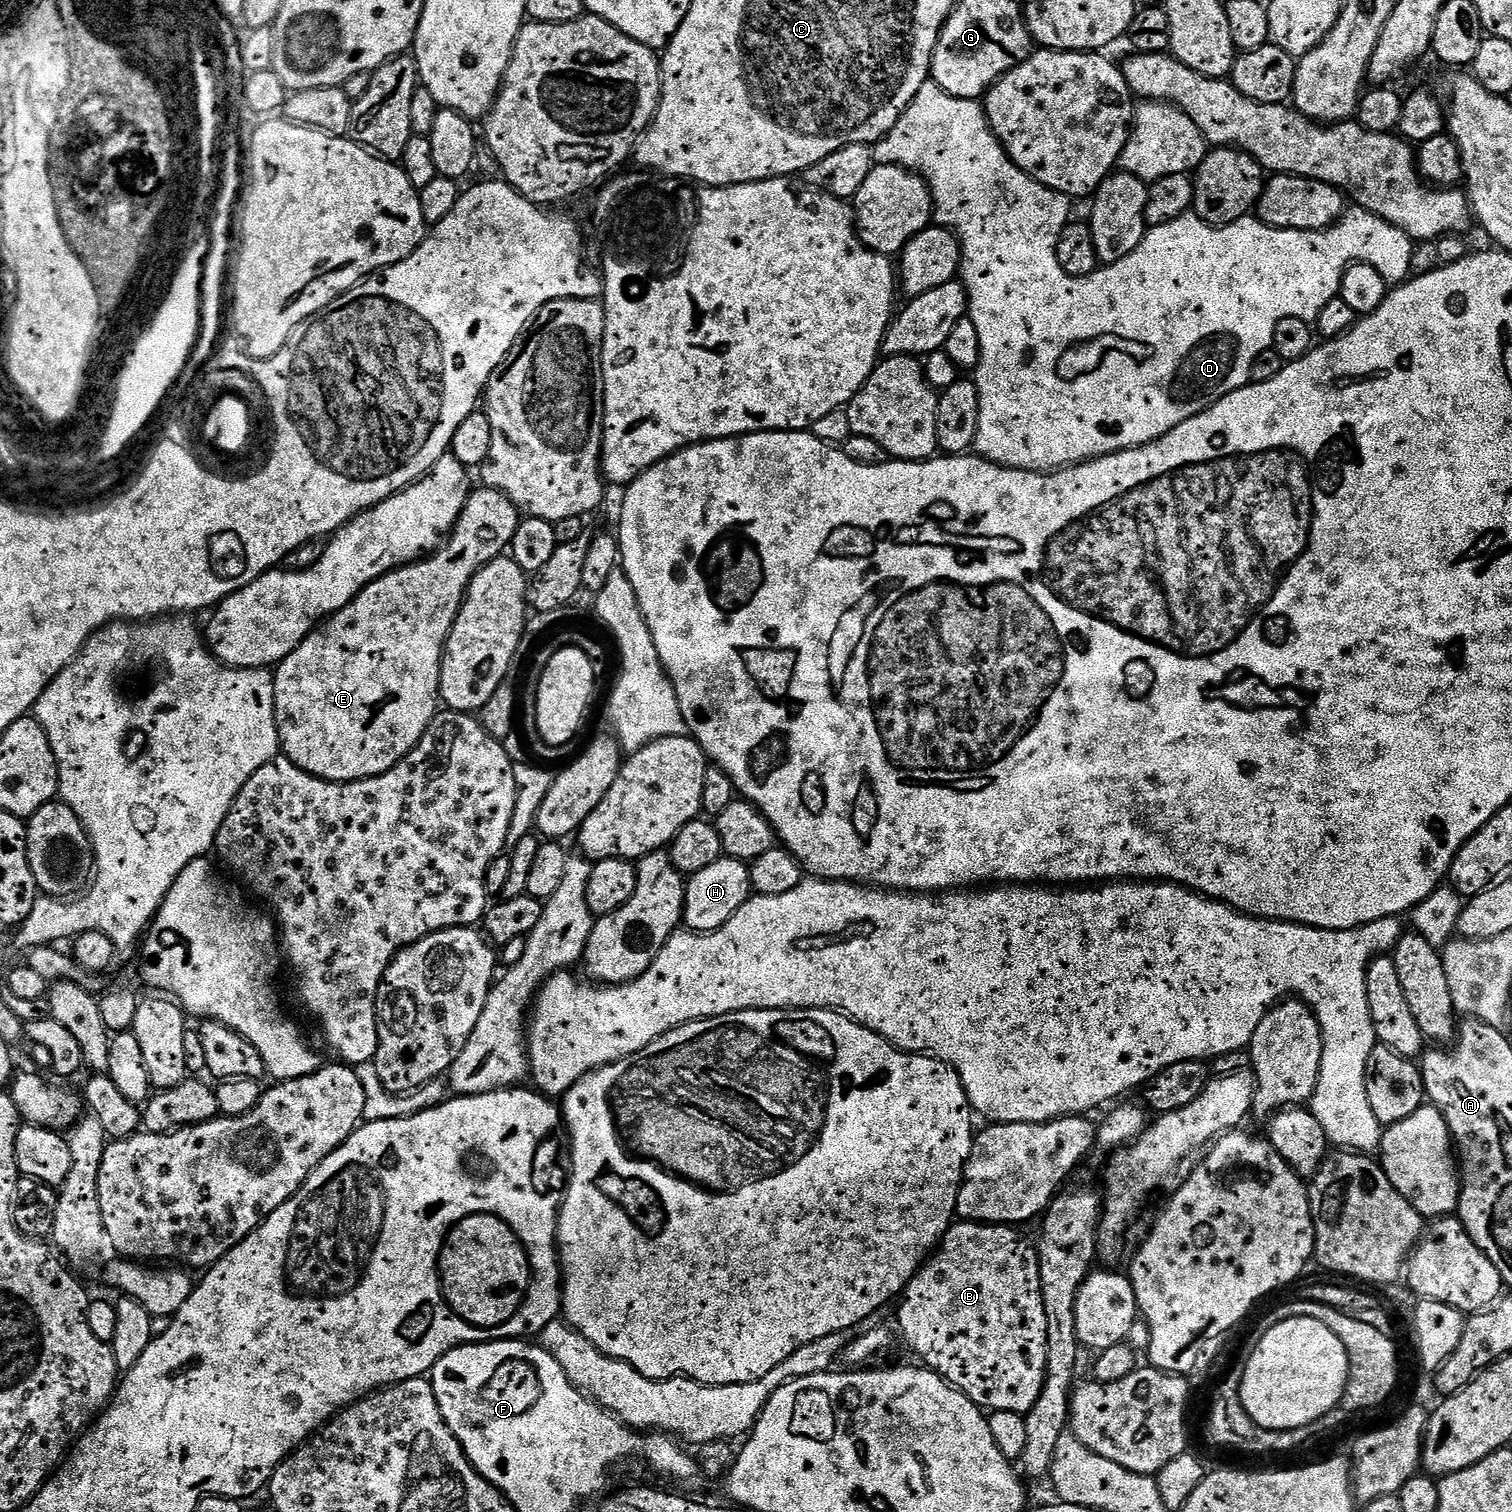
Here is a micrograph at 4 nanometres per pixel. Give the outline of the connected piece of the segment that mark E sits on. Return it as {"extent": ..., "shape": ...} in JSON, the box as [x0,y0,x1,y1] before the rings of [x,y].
{"extent":[274,487,522,784],"shape":[[[477,487],[469,495],[466,506],[449,534],[448,539],[436,549],[435,552],[416,561],[415,564],[406,564],[403,568],[395,568],[384,576],[379,576],[374,582],[370,582],[360,593],[358,593],[346,607],[338,610],[335,614],[327,617],[316,629],[310,633],[305,640],[299,644],[290,655],[279,664],[274,672],[274,706],[276,707],[276,729],[280,735],[280,752],[294,762],[294,766],[301,768],[306,774],[317,776],[323,780],[329,780],[335,784],[345,784],[351,780],[365,780],[371,776],[382,774],[393,768],[426,734],[430,722],[436,717],[441,707],[440,698],[440,663],[444,657],[444,644],[448,640],[450,630],[458,618],[458,610],[464,601],[464,595],[468,593],[470,582],[474,574],[483,564],[489,564],[501,555],[502,550],[507,549],[514,538],[514,530],[518,530],[522,514],[502,494],[493,488]]]}

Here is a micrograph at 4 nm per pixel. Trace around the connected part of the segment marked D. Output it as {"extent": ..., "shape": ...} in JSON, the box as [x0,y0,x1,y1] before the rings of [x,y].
{"extent":[872,82,1414,472],"shape":[[[931,82],[924,84],[922,90],[918,90],[918,94],[910,102],[908,109],[906,109],[905,112],[901,112],[898,122],[894,126],[894,130],[890,130],[890,134],[886,134],[882,137],[872,148],[872,159],[876,164],[896,164],[900,168],[908,169],[909,172],[917,173],[921,179],[924,180],[924,183],[927,185],[927,191],[931,196],[932,215],[935,223],[939,225],[939,227],[948,228],[951,232],[955,232],[956,238],[960,242],[958,280],[959,283],[964,285],[964,294],[968,297],[968,311],[966,314],[974,322],[974,330],[978,334],[978,342],[980,343],[980,364],[976,367],[974,373],[976,389],[978,390],[978,430],[976,431],[974,448],[985,460],[989,460],[991,464],[1001,464],[1003,468],[1017,468],[1018,470],[1026,470],[1027,472],[1055,472],[1058,468],[1067,468],[1074,464],[1082,464],[1086,460],[1094,459],[1095,456],[1109,456],[1115,452],[1126,450],[1127,448],[1137,448],[1143,444],[1154,442],[1158,438],[1162,438],[1170,430],[1174,430],[1174,426],[1178,426],[1182,422],[1186,422],[1190,417],[1197,416],[1200,412],[1204,412],[1211,404],[1217,404],[1226,394],[1230,394],[1234,390],[1238,390],[1249,383],[1248,375],[1250,374],[1250,366],[1254,366],[1254,358],[1258,358],[1258,354],[1262,354],[1262,350],[1272,347],[1274,326],[1278,326],[1278,322],[1282,322],[1282,318],[1302,318],[1309,322],[1315,322],[1318,318],[1318,314],[1322,314],[1326,302],[1330,302],[1335,296],[1339,296],[1344,272],[1347,271],[1352,264],[1372,266],[1374,269],[1378,270],[1378,274],[1392,286],[1399,286],[1405,283],[1410,276],[1414,241],[1412,241],[1405,232],[1398,230],[1398,226],[1394,226],[1390,222],[1378,218],[1378,214],[1370,214],[1364,208],[1357,207],[1345,211],[1344,215],[1341,216],[1336,223],[1328,228],[1318,230],[1317,232],[1303,232],[1302,230],[1290,230],[1289,228],[1271,228],[1270,225],[1262,224],[1255,218],[1245,218],[1233,224],[1213,226],[1204,223],[1203,220],[1199,220],[1194,214],[1180,216],[1174,222],[1166,222],[1166,226],[1148,228],[1144,233],[1142,242],[1138,242],[1136,249],[1130,254],[1126,254],[1126,258],[1122,258],[1118,262],[1114,262],[1107,266],[1097,267],[1096,271],[1089,274],[1089,276],[1071,276],[1070,274],[1066,274],[1066,270],[1062,270],[1062,266],[1058,266],[1056,243],[1060,237],[1061,230],[1070,220],[1070,216],[1068,216],[1068,204],[1070,204],[1069,197],[1062,196],[1059,192],[1042,186],[1034,178],[1030,178],[1015,164],[1015,162],[1013,162],[1013,160],[1011,160],[1011,158],[1009,158],[1006,154],[1006,150],[1000,144],[1000,139],[995,136],[991,128],[988,127],[988,117],[985,116],[983,107],[981,107],[977,101],[954,98],[950,94],[946,94],[946,90],[942,90],[937,84]]]}

